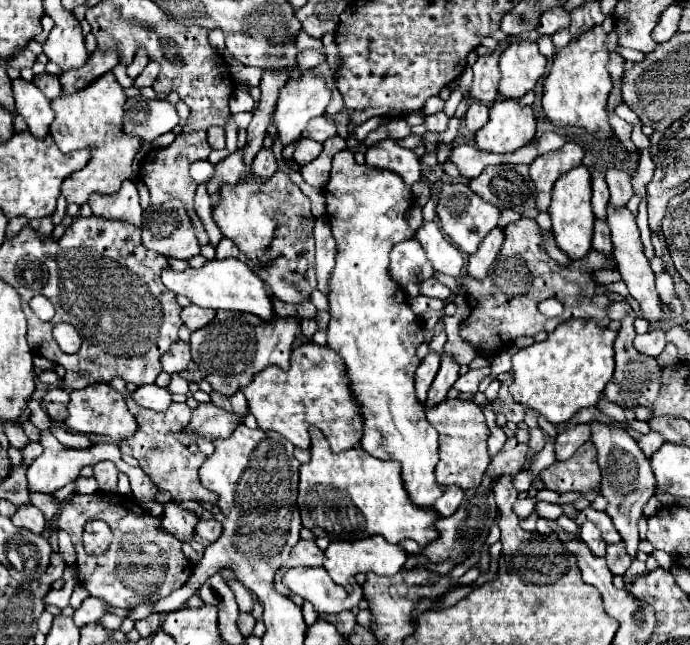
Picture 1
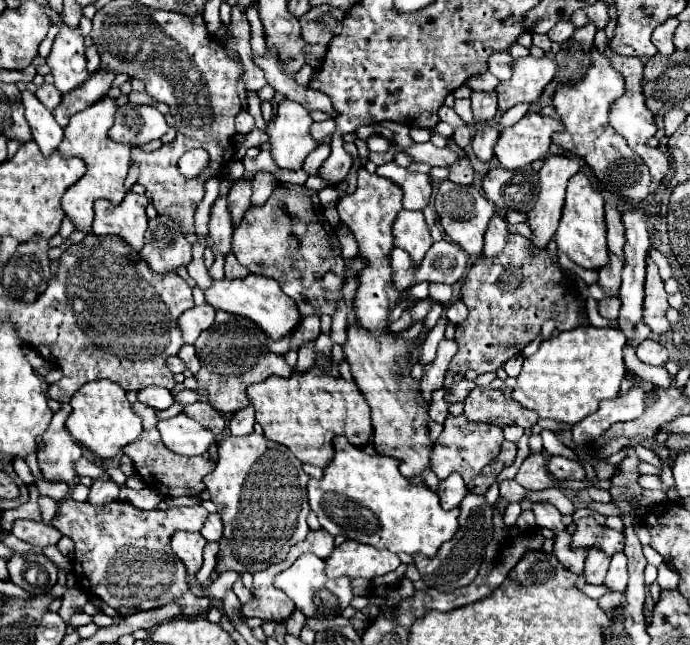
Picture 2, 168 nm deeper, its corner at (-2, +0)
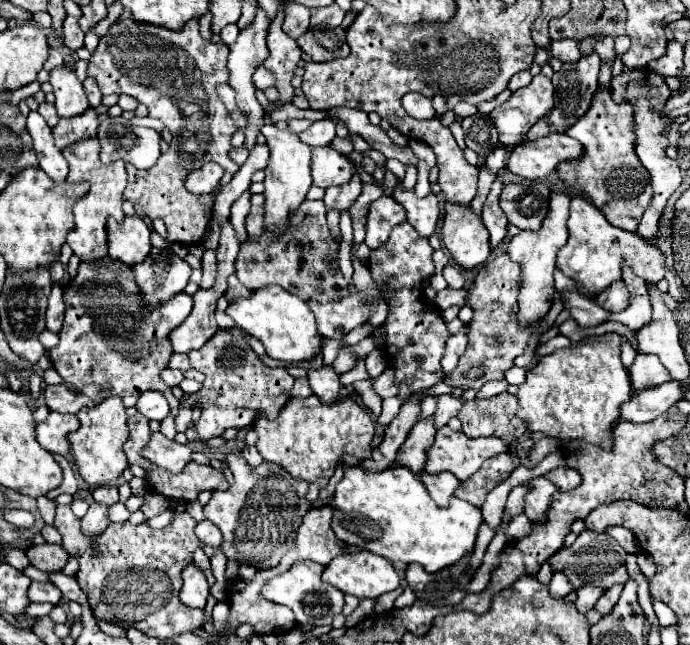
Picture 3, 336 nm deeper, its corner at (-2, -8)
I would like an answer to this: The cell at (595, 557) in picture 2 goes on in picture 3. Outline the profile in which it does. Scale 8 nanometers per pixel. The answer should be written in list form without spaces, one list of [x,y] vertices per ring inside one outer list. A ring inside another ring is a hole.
[[[583,585],[583,587],[577,589],[577,601],[575,601],[575,605],[577,605],[577,609],[579,609],[581,613],[585,613],[585,611],[593,609],[595,601],[597,601],[601,595],[603,595],[603,589],[601,589],[601,587]]]

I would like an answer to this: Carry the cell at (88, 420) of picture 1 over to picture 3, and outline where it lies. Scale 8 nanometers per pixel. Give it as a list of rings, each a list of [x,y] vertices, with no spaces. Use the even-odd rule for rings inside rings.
[[[119,395],[105,397],[99,405],[95,407],[83,407],[77,413],[77,419],[81,427],[67,435],[71,443],[71,453],[75,459],[75,465],[79,469],[79,475],[89,483],[89,485],[107,485],[113,479],[117,479],[123,469],[127,467],[127,457],[123,451],[123,445],[129,439],[129,427],[127,427],[127,415],[125,415],[125,405]]]

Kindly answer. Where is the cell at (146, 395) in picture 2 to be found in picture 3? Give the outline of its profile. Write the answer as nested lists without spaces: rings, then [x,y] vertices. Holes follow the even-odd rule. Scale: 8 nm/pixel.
[[[145,391],[137,401],[137,409],[147,419],[155,419],[155,421],[163,421],[169,415],[167,399],[161,393],[155,393],[155,391]]]

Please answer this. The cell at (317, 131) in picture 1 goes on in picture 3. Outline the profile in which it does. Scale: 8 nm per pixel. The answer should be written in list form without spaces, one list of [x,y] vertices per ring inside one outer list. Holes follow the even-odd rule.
[[[315,121],[301,135],[303,135],[303,143],[307,143],[309,147],[325,147],[335,137],[335,123],[331,123],[331,121]]]

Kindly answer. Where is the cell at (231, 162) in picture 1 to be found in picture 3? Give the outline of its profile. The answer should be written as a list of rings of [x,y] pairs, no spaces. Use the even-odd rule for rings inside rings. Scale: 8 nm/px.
[[[205,251],[201,261],[203,261],[203,279],[201,279],[201,287],[207,289],[215,283],[217,277],[217,259],[215,259],[215,251]]]

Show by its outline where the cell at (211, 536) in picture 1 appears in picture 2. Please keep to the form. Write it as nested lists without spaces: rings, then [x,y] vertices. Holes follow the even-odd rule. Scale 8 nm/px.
[[[211,513],[201,529],[201,535],[207,539],[207,541],[219,541],[221,535],[223,535],[223,523],[221,523],[221,517],[219,513]]]

